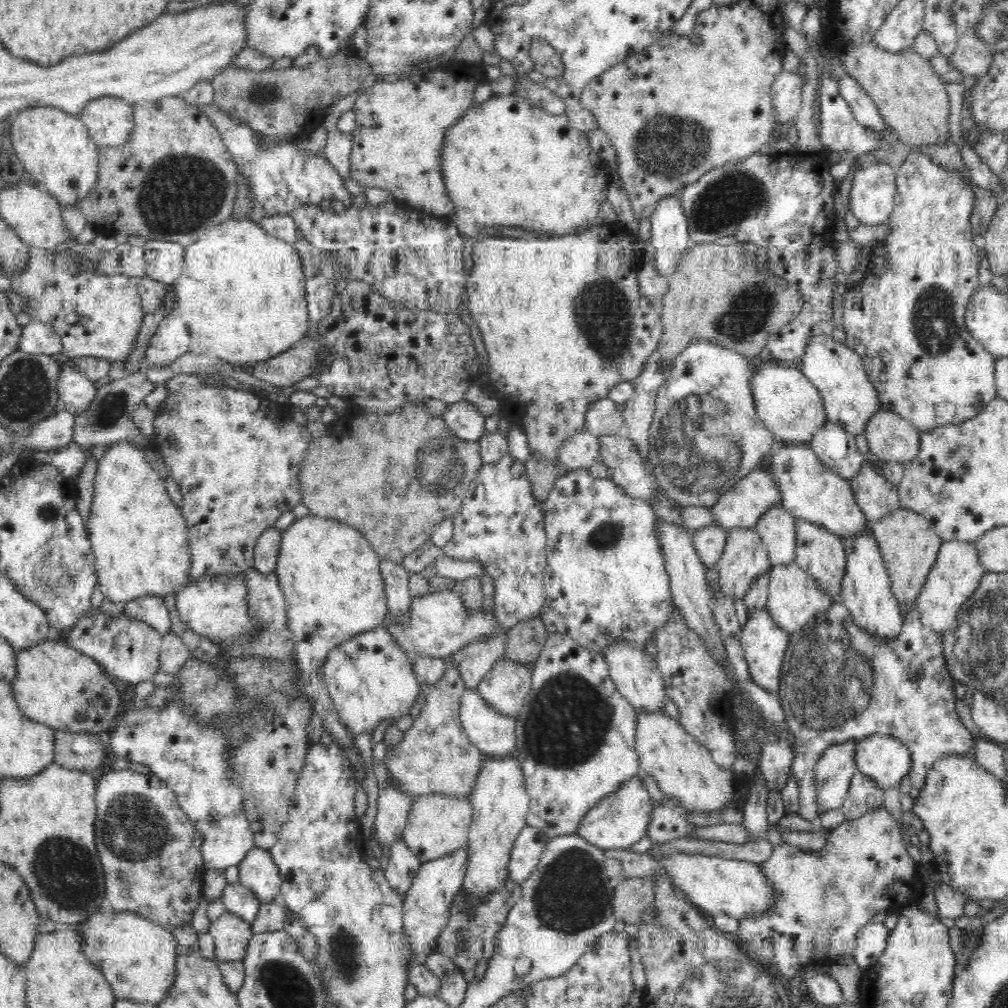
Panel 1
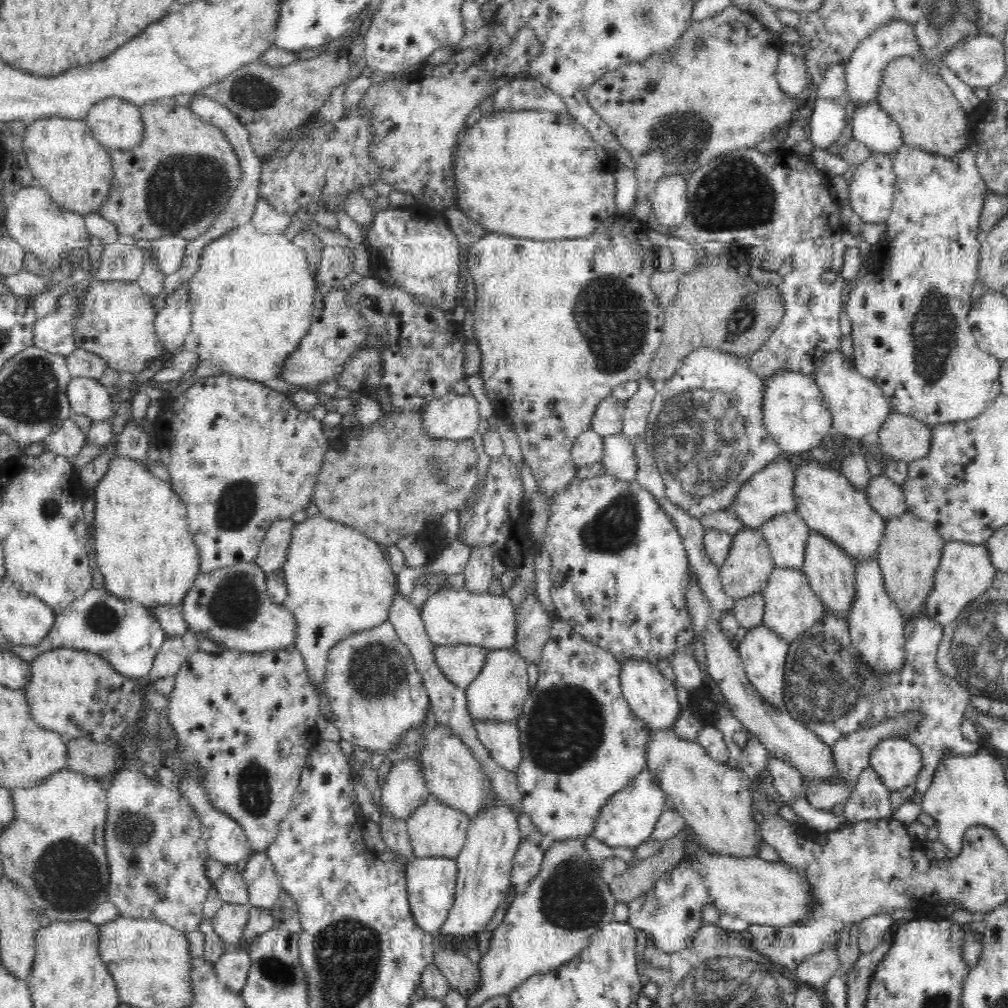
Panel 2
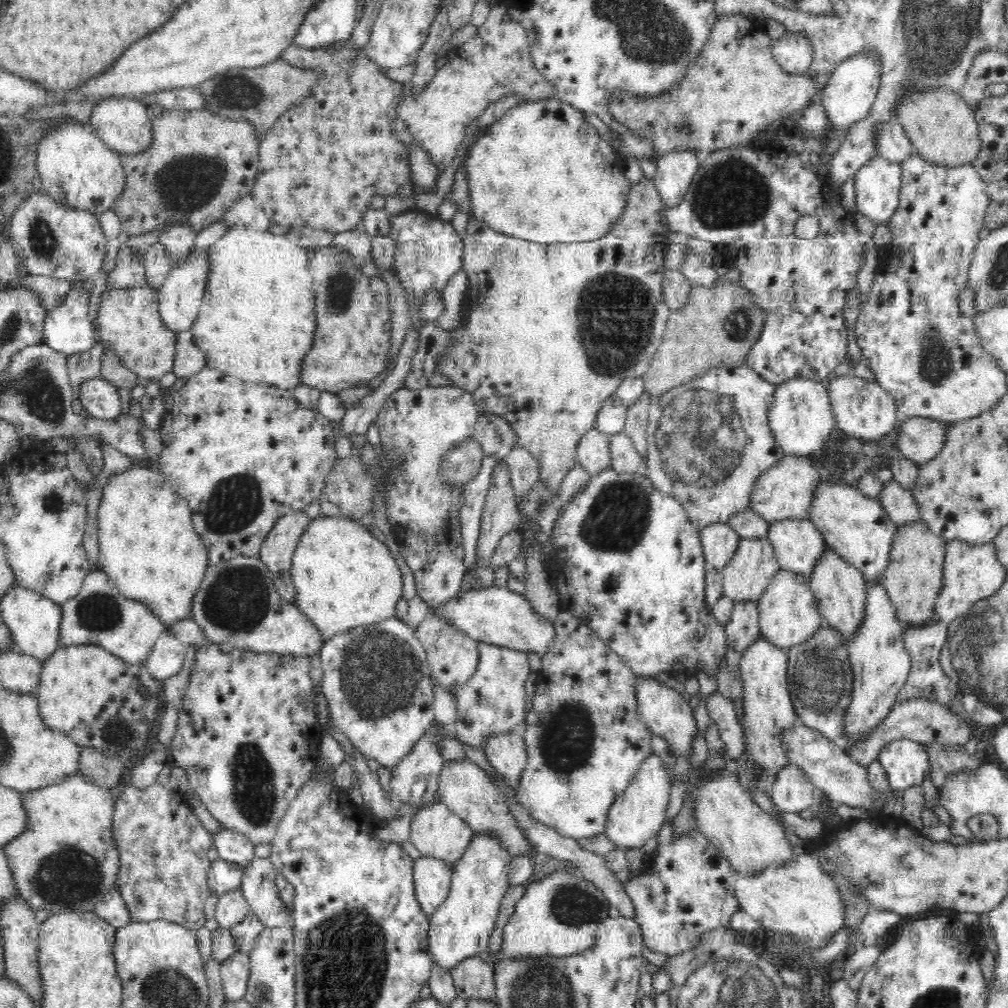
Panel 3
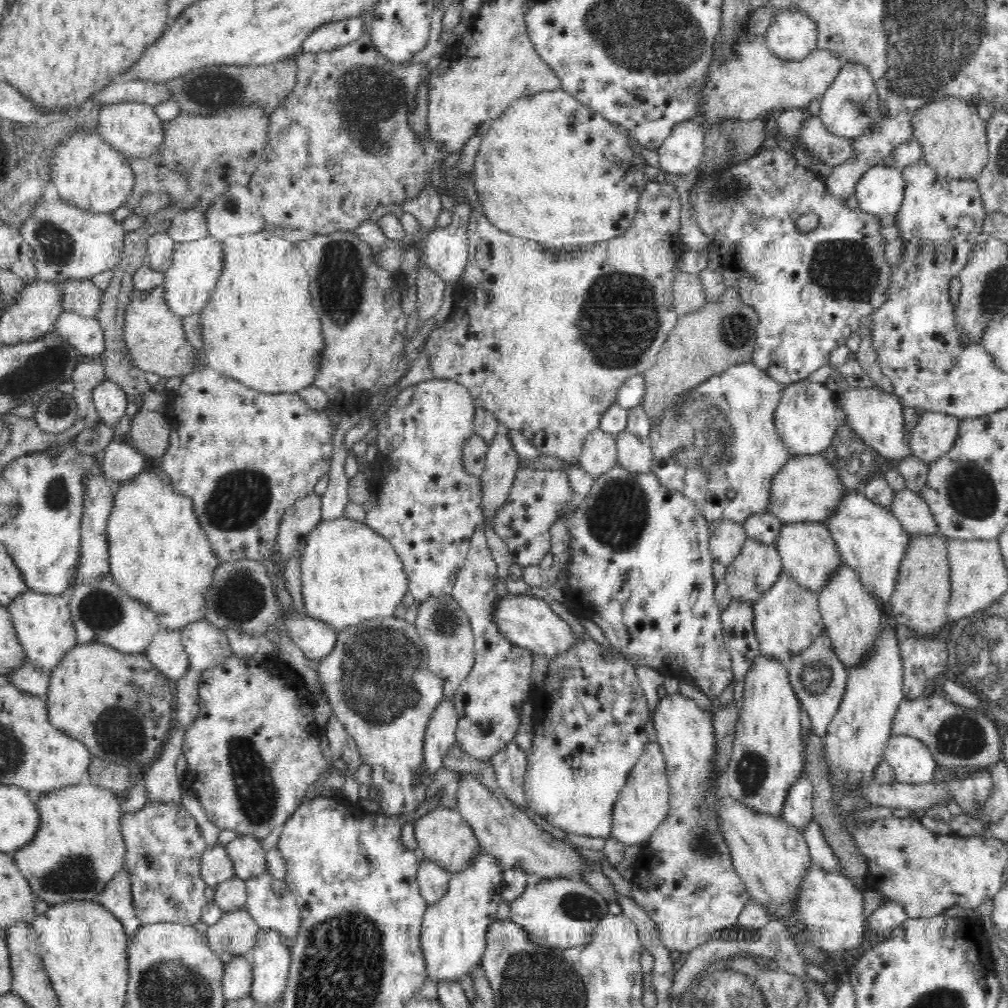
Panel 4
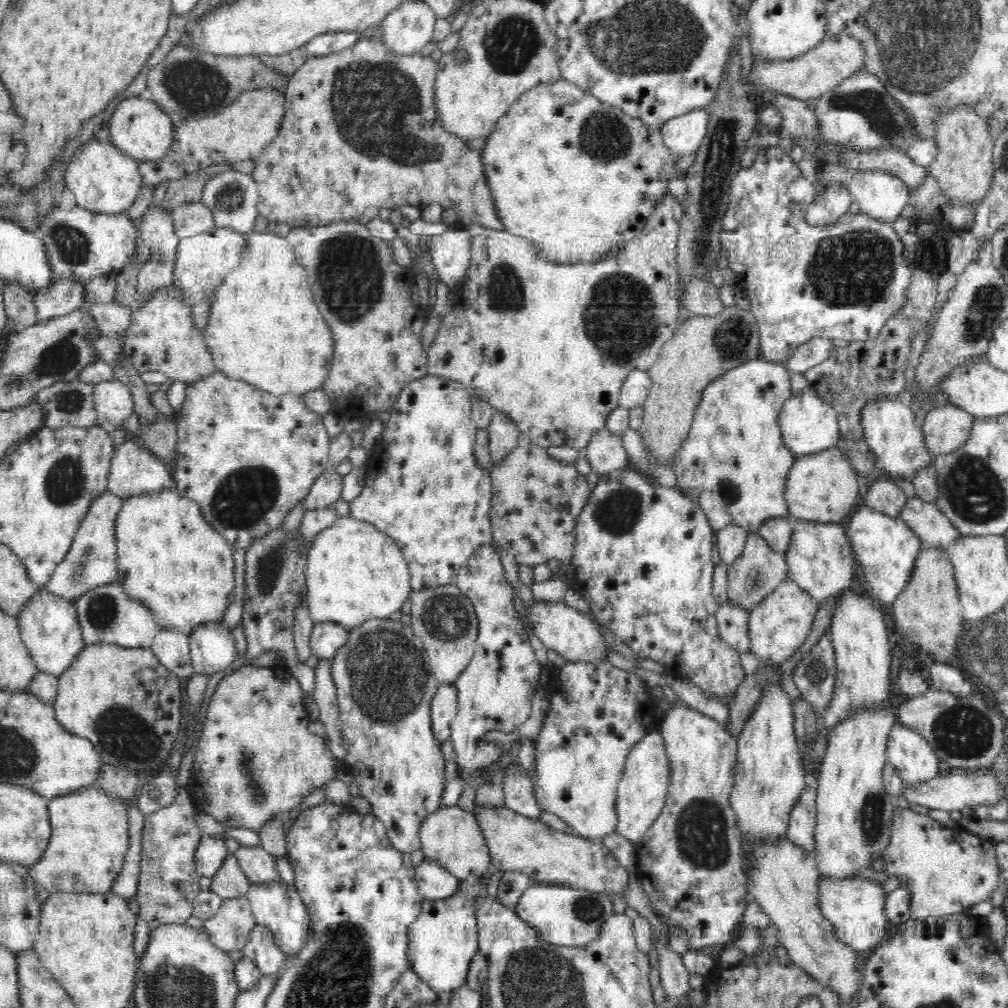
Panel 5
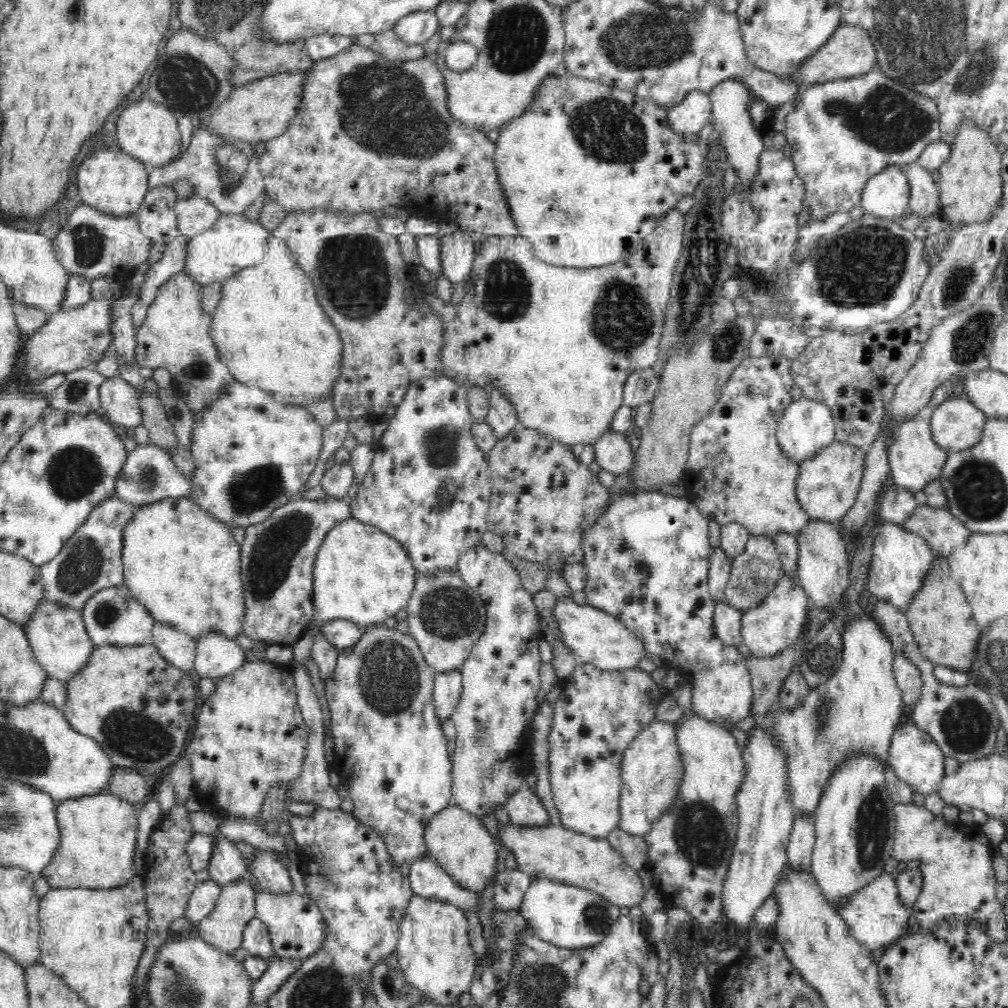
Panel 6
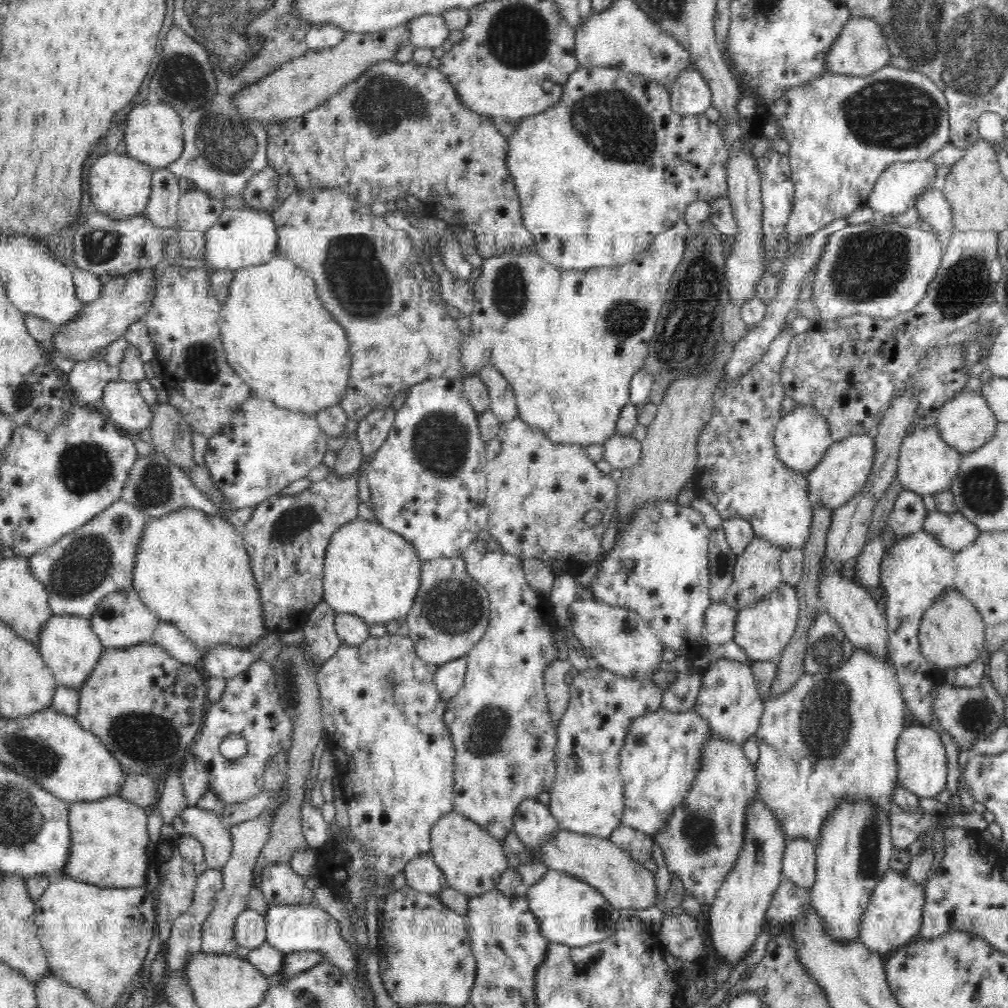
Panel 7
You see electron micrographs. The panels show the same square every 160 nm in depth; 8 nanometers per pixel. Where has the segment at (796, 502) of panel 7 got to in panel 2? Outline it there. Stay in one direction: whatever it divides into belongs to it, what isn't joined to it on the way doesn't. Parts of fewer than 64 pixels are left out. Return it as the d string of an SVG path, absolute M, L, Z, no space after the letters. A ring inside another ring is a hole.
M714 348L690 352L676 372L658 387L644 442L657 461L669 500L694 518L728 509L736 500L740 487L754 473L781 456L781 448L763 423L764 389L765 380L750 370L748 357L738 358Z

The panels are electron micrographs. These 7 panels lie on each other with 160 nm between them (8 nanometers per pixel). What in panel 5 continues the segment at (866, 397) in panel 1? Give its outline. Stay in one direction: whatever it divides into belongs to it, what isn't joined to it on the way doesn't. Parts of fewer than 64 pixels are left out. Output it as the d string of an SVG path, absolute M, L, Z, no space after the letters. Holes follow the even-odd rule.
M884 397L867 402L861 410L863 439L875 454L878 465L896 479L912 478L918 470L932 465L936 456L932 456L925 445L920 427L918 411L913 406L905 406L896 398Z

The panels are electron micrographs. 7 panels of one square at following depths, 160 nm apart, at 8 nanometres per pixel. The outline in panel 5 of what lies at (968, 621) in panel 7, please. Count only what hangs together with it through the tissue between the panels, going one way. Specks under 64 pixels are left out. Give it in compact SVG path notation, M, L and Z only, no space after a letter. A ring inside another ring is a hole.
M922 549L915 558L909 581L896 600L889 604L893 622L897 622L904 635L940 662L954 656L957 640L963 633L966 619L960 611L959 592L952 563L945 549Z

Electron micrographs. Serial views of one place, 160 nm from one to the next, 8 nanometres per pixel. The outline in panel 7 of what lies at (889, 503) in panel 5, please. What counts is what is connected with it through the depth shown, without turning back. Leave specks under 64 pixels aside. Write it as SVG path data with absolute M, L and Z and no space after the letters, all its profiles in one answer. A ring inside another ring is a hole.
M905 489L903 492L900 492L892 511L886 518L886 526L882 528L880 535L888 530L891 533L893 532L900 540L922 531L922 523L928 512L924 507L922 497L922 495Z

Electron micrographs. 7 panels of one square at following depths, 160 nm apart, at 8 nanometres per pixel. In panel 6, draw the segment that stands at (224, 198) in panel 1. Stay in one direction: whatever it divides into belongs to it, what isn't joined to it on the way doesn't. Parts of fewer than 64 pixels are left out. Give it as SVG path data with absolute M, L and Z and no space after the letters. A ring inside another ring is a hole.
M298 70L290 74L274 74L236 86L212 116L198 120L195 126L205 128L210 134L220 136L227 142L237 140L255 144L272 140L286 132L290 119L297 113L306 73L307 70Z

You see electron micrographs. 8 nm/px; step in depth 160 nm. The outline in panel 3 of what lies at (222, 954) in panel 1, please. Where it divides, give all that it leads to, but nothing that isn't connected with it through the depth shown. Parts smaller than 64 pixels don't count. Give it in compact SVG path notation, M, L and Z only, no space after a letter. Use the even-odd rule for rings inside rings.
M240 889L219 896L215 907L215 919L218 926L227 931L238 922L242 922L250 913L250 905Z

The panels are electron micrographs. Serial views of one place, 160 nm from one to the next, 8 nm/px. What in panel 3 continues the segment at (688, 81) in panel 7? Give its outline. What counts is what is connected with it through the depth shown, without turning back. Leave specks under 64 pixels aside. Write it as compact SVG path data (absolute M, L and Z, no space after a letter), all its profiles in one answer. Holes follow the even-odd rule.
M670 150L655 161L654 186L668 209L684 200L694 175L701 165L693 150Z

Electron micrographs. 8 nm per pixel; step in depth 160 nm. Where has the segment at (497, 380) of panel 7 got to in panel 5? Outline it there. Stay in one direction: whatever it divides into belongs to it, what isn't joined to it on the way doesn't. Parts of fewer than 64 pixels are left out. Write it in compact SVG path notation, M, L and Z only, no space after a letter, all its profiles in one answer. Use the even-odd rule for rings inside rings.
M496 410L488 426L489 459L492 464L504 462L504 458L518 445L518 427L503 412Z

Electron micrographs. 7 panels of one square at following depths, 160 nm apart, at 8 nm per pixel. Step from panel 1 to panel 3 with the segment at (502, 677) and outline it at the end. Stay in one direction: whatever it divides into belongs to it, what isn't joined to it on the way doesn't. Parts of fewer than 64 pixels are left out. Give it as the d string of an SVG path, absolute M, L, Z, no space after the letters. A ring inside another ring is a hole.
M477 642L479 662L474 674L456 693L458 706L457 724L453 735L470 746L482 746L496 734L508 734L515 726L525 723L528 703L524 682L530 667L528 655L522 651Z

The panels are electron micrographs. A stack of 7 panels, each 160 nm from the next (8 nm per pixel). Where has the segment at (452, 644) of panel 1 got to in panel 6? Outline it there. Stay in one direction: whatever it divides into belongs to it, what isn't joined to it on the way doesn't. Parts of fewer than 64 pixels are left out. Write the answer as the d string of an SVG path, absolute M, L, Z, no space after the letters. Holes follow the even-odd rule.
M572 597L560 598L553 608L553 619L558 624L558 632L563 644L570 648L577 661L584 664L593 664L600 670L628 670L634 669L639 661L649 658L645 654L645 646L640 638L636 638L617 618L608 614L605 610L600 610L590 604L580 605L572 600Z

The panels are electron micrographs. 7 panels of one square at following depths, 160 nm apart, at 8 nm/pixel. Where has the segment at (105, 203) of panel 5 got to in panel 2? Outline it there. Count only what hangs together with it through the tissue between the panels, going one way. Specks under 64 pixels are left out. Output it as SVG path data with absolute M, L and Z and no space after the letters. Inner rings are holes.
M48 117L33 120L27 123L22 139L28 170L56 204L80 215L96 213L109 196L110 150L93 137L84 119Z

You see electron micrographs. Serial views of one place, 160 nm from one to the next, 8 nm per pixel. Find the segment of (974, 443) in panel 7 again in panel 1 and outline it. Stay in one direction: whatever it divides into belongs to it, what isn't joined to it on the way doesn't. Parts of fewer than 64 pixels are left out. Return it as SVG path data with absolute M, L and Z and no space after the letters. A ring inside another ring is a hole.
M884 410L873 414L865 430L869 452L896 463L908 462L919 453L920 433L899 414Z

